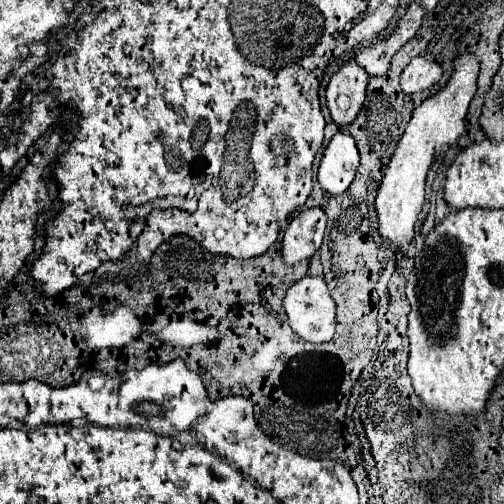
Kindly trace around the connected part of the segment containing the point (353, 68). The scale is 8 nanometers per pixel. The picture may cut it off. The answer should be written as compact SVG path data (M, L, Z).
M354 59L338 65L326 85L326 105L338 125L348 125L356 119L368 87L368 73Z

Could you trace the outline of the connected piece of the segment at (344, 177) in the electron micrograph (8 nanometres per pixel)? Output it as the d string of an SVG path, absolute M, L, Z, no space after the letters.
M338 131L326 147L318 167L318 181L322 189L330 195L344 193L348 185L354 181L358 165L360 155L354 137L350 133Z

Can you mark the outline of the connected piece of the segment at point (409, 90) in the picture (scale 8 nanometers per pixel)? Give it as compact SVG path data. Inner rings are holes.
M414 57L400 75L400 87L406 95L430 89L442 77L442 67L436 61Z

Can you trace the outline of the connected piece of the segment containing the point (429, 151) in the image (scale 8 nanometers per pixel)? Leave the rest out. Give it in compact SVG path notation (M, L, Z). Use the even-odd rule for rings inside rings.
M460 53L454 59L454 73L448 85L436 95L424 99L412 113L412 119L406 125L402 139L394 155L388 161L382 183L378 185L376 209L378 209L378 231L390 243L396 245L396 257L402 257L408 249L408 243L414 237L414 223L424 205L424 183L426 173L434 161L434 153L440 153L444 145L450 145L464 133L464 119L470 107L470 101L476 93L476 79L480 71L480 59L474 53Z

